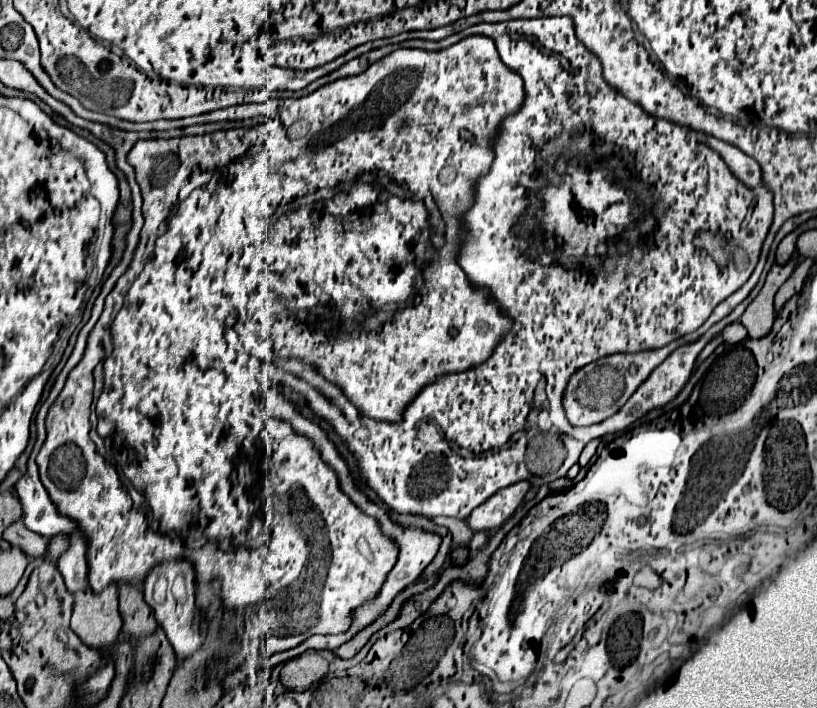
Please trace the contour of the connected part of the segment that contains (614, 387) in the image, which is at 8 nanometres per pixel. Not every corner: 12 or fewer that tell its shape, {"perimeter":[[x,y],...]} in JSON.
{"perimeter":[[749,279],[695,333],[667,347],[609,355],[571,377],[563,407],[575,427],[595,425],[669,353],[697,341],[753,291]]}

